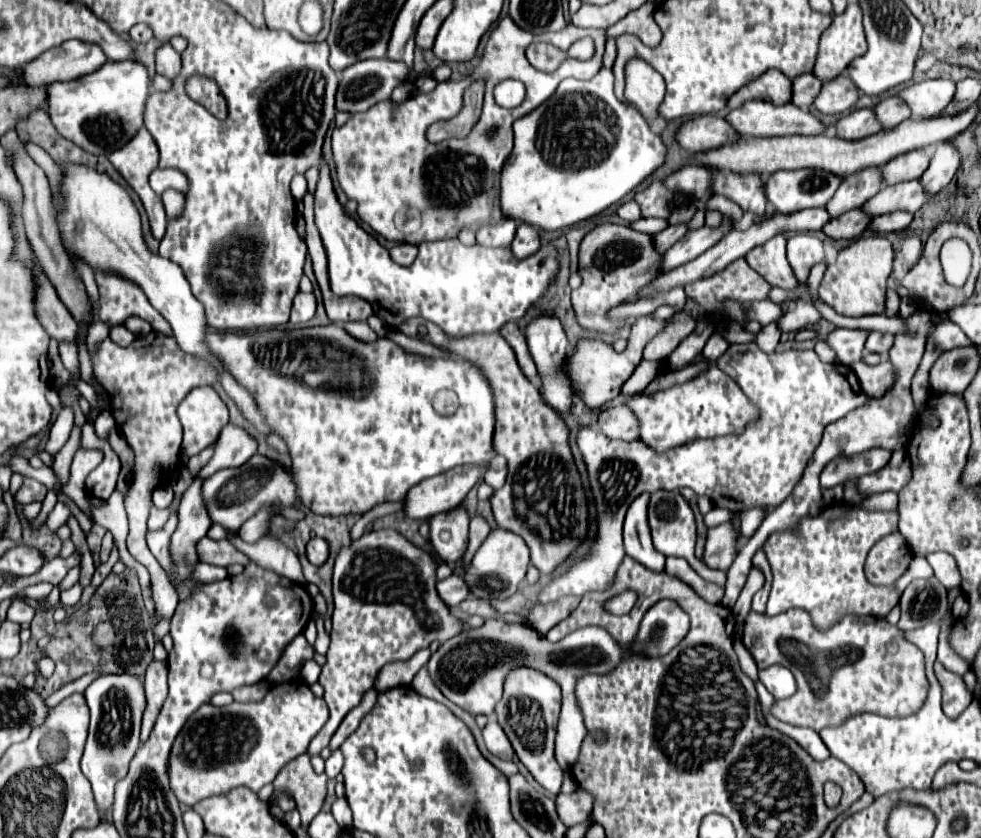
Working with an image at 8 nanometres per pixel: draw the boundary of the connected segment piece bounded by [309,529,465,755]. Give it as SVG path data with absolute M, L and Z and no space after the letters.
M395 529L365 533L359 541L353 541L351 547L341 549L341 553L335 559L335 571L333 571L335 611L333 611L331 645L319 675L319 683L325 689L323 699L329 705L329 721L325 723L321 733L313 737L309 745L309 755L319 755L321 749L329 745L329 739L337 731L341 719L361 701L363 693L373 687L377 671L383 665L399 659L409 659L419 649L429 647L429 643L433 641L445 643L447 639L459 635L465 629L463 621L451 615L449 607L441 601L435 585L437 585L437 561L433 559L433 555L407 541Z

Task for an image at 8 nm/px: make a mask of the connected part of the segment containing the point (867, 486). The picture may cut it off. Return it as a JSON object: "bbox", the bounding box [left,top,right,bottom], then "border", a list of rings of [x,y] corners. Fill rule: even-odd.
{"bbox":[855,450,911,497],"border":[[[900,450],[892,453],[889,463],[881,471],[859,477],[855,487],[861,495],[867,497],[883,491],[899,493],[909,479],[911,479],[911,461],[905,452]]]}

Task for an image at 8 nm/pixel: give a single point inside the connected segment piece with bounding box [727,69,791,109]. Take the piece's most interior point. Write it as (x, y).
(773, 86)

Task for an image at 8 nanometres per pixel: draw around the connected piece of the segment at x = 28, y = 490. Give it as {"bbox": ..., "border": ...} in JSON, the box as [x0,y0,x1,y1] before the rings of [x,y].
{"bbox":[15,477,47,503],"border":[[[23,477],[23,485],[15,493],[15,501],[19,503],[33,503],[33,501],[43,501],[47,495],[47,487],[35,479]]]}

